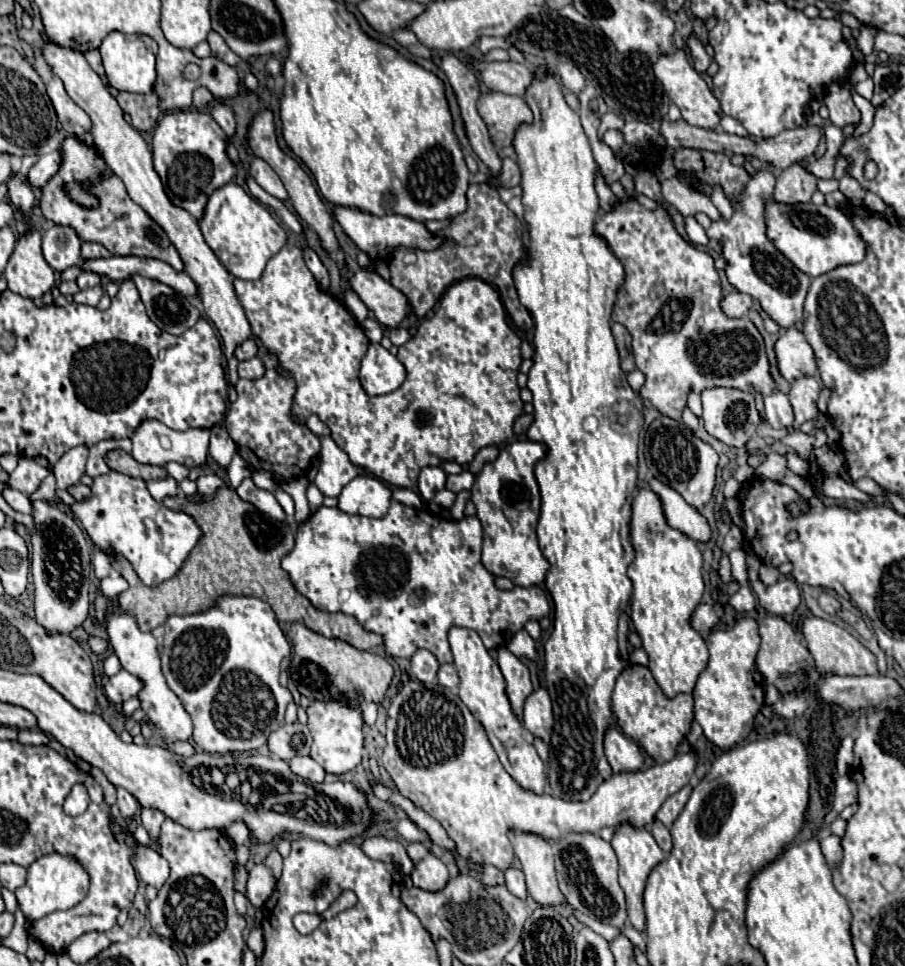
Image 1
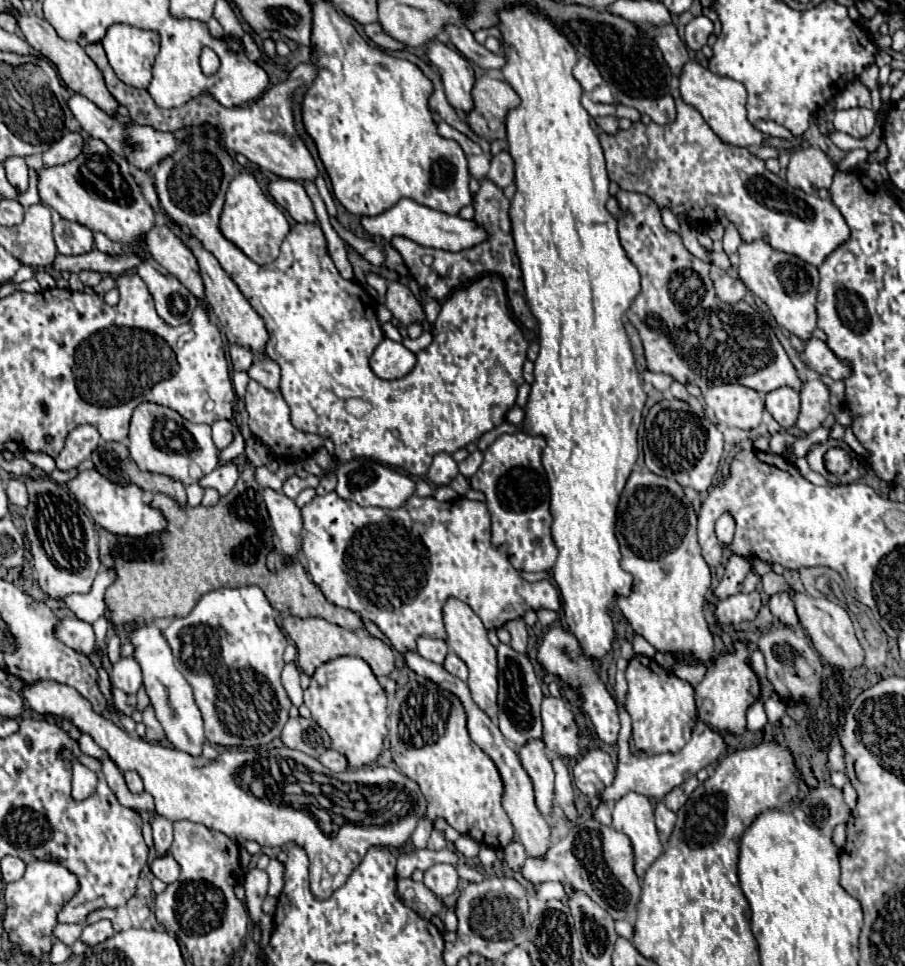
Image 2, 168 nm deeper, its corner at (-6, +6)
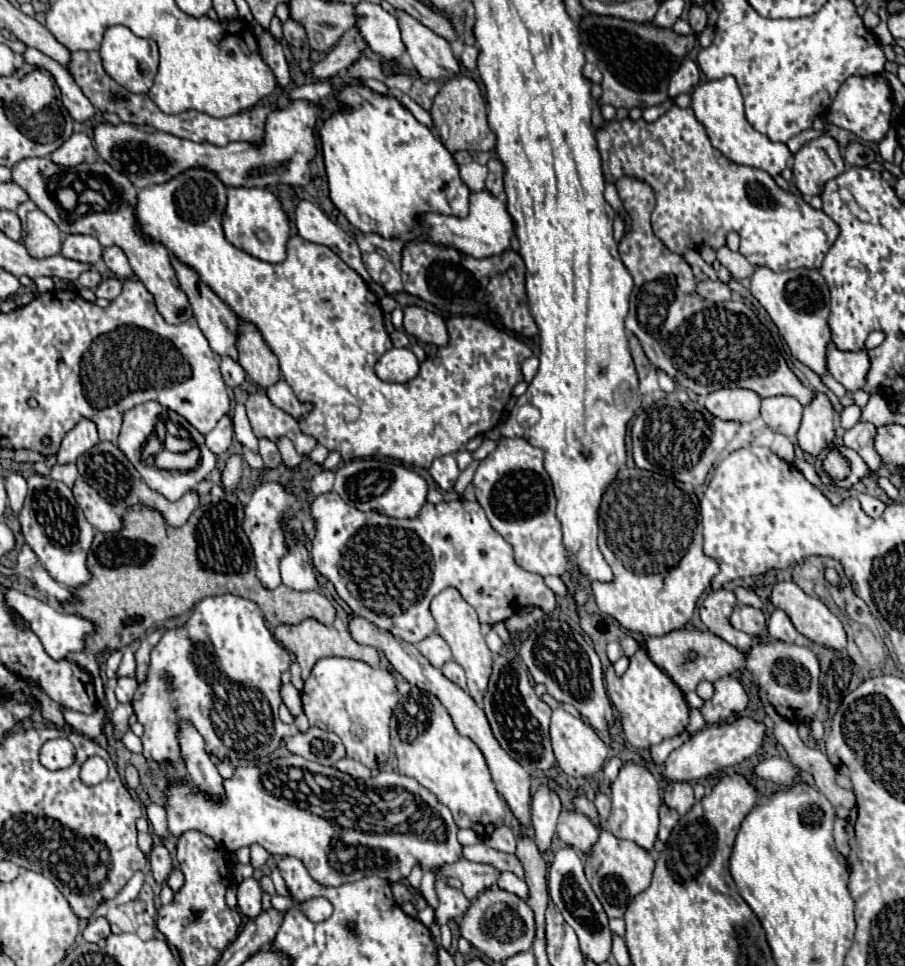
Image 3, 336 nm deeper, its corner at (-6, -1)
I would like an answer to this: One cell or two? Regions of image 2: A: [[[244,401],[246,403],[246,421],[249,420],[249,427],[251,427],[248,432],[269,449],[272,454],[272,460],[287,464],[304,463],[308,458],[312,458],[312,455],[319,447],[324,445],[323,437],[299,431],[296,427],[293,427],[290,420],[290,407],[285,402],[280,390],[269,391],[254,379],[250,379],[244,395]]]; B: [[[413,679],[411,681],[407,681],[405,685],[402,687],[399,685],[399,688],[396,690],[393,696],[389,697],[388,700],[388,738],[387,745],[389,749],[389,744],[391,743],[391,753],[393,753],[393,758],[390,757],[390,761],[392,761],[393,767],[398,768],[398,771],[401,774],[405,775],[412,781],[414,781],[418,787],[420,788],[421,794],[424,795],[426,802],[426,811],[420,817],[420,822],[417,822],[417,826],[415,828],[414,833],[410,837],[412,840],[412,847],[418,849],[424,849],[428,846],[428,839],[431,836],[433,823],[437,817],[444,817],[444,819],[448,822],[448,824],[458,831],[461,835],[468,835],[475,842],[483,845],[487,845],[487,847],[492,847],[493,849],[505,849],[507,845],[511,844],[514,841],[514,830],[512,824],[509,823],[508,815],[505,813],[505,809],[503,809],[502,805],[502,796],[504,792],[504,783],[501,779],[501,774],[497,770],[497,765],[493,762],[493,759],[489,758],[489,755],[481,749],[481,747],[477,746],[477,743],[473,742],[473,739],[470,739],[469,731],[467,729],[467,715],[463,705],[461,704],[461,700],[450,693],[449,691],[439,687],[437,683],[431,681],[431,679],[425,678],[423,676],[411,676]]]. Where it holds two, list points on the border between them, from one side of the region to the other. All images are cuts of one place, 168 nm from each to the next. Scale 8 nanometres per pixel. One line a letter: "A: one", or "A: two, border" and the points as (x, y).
A: one
B: one

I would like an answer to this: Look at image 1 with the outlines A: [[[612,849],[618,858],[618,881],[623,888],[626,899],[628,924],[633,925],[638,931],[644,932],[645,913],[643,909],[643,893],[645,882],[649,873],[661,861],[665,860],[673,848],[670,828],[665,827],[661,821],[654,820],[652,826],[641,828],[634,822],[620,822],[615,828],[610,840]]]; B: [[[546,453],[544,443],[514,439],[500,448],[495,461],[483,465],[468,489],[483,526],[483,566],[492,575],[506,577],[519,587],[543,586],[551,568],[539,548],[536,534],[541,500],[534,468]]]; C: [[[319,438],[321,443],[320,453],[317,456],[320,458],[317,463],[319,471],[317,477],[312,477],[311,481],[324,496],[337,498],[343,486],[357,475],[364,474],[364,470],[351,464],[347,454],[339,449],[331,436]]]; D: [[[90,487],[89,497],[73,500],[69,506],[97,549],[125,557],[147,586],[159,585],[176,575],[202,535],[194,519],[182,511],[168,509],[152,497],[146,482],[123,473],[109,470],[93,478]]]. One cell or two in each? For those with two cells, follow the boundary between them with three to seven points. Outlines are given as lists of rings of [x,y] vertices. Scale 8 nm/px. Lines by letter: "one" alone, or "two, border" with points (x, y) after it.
A: two, border (649, 827), (650, 834), (666, 856)
B: one
C: one
D: one

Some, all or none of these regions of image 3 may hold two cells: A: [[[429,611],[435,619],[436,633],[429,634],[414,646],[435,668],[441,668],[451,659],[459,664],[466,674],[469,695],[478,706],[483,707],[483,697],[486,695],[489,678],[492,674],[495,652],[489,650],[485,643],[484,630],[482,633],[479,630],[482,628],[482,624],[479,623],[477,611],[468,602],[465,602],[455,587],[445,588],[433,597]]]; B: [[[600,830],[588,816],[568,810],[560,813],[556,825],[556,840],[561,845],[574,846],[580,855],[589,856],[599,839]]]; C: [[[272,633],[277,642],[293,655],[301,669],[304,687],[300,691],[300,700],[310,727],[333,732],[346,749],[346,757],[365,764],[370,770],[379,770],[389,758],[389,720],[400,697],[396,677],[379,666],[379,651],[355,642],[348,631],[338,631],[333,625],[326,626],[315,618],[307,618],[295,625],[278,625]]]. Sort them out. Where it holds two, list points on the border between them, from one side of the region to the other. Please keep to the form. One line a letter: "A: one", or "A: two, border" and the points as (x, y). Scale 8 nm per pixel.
A: two, border (436, 632), (448, 645), (452, 658)
B: one
C: two, border (378, 665), (349, 657), (325, 656), (312, 666), (306, 680)

